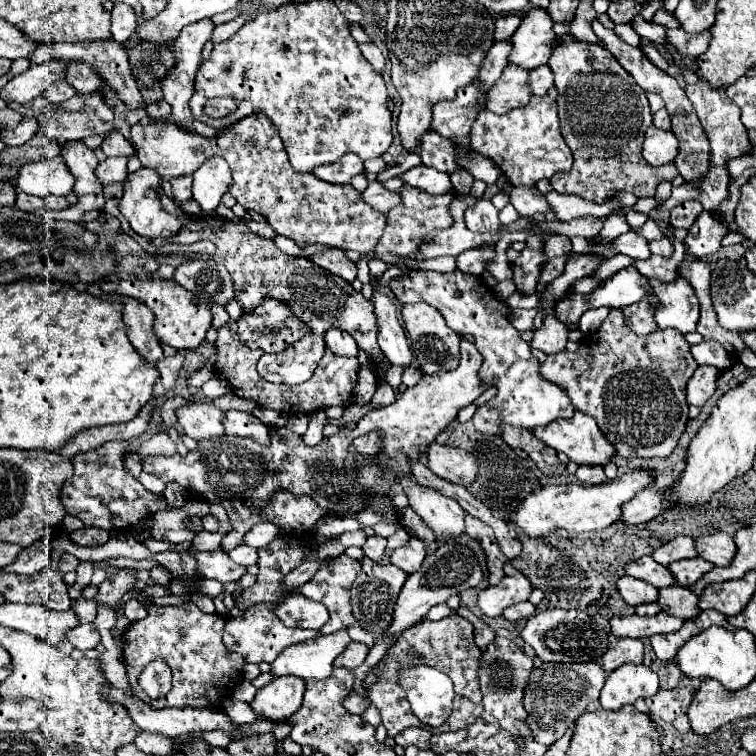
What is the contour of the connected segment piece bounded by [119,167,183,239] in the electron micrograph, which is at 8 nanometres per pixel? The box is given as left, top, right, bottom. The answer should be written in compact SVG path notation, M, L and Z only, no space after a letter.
M143 167L143 169L131 173L129 179L127 179L127 183L125 183L123 199L121 199L121 203L119 203L119 209L121 209L121 213L125 215L125 219L129 221L131 229L133 229L137 235L149 237L149 239L157 239L157 237L167 239L167 237L173 237L173 235L181 229L181 225L183 225L181 219L169 215L169 213L161 207L161 203L159 203L159 199L157 199L157 195L155 195L155 187L159 187L159 181L161 181L161 177L159 177L153 169L145 169L145 167Z

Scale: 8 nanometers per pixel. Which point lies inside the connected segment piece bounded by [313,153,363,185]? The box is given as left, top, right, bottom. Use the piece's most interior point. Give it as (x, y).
(341, 171)

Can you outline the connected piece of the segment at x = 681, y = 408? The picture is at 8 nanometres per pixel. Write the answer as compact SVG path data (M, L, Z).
M611 309L599 331L583 337L579 349L575 353L555 353L547 355L541 363L541 377L559 385L569 395L571 403L591 415L599 429L605 433L607 441L615 445L615 453L621 457L669 457L677 447L679 437L685 431L687 423L687 399L685 385L691 379L699 365L691 355L691 345L685 341L685 335L677 329L653 331L647 337L639 337L631 333L631 327L625 323L623 309Z

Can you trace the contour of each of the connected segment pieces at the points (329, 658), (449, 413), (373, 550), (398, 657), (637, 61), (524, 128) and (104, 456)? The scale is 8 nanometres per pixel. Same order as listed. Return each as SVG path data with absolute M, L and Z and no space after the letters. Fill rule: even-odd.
M345 629L315 637L283 649L283 653L271 663L271 675L295 675L299 679L325 679L333 671L333 661L349 645Z
M461 339L461 361L453 371L423 375L413 387L407 387L395 403L383 409L369 411L353 431L341 431L323 439L315 449L307 447L301 435L281 427L271 429L271 445L261 447L251 439L241 437L219 437L203 439L201 449L173 457L147 457L143 459L143 471L159 475L165 483L177 481L183 489L201 493L211 503L221 503L233 523L233 547L237 547L245 533L263 521L253 509L267 503L275 489L287 489L295 495L313 495L313 499L333 515L353 515L363 511L363 499L371 493L393 493L397 477L411 473L409 459L419 459L421 451L457 417L457 413L473 403L485 389L479 381L479 365L483 355L477 353L475 345ZM375 429L385 431L385 453L373 461L359 455L347 453L351 439L367 435Z
M371 535L365 545L363 545L363 553L373 559L373 561L379 561L383 551L385 551L385 545L387 545L387 539L385 537L379 537L379 535Z
M445 617L441 621L421 621L419 625L403 631L403 635L399 637L399 641L389 649L389 653L385 655L385 659L389 663L397 661L397 665L403 661L403 667L411 667L411 665L431 665L443 673L447 673L455 685L455 697L453 697L453 713L449 715L449 719L437 727L437 729L429 729L431 733L447 733L447 731L457 731L463 729L467 725L471 725L471 721L475 721L481 711L483 711L483 695L479 693L479 659L481 659L481 649L475 645L475 637L473 637L473 625L459 617Z
M593 19L593 31L595 31L597 37L601 39L601 43L613 53L613 57L621 63L621 67L631 73L631 77L635 79L635 83L637 83L641 89L645 89L647 93L657 93L657 95L665 101L665 109L667 109L669 115L671 115L671 131L675 133L675 137L677 137L677 141L679 141L679 153L677 153L677 157L675 157L675 165L677 165L677 169L679 169L679 173L683 175L685 181L695 181L697 177L701 177L701 175L707 171L707 165L709 165L709 159L707 159L709 141L707 141L707 135L705 135L703 129L701 129L701 123L699 123L699 119L697 119L697 115L695 115L695 109L693 109L689 97L685 95L681 83L679 83L675 77L671 77L669 73L665 73L665 71L661 71L659 67L655 67L655 65L643 55L643 51L641 51L639 47L627 45L625 41L621 41L621 39L615 35L615 31L605 29L597 19Z
M549 95L531 97L525 107L513 109L505 115L495 115L491 111L479 113L469 133L469 141L471 153L479 153L495 161L511 185L531 187L539 179L551 179L555 173L567 171L573 165L573 153L567 149L561 135L557 103Z
M107 441L101 447L79 453L71 459L75 473L65 481L61 491L61 501L69 515L79 517L85 525L95 525L107 531L123 531L135 525L135 521L143 521L143 517L171 509L163 495L147 491L135 477L129 475L123 463L125 453L125 441Z

